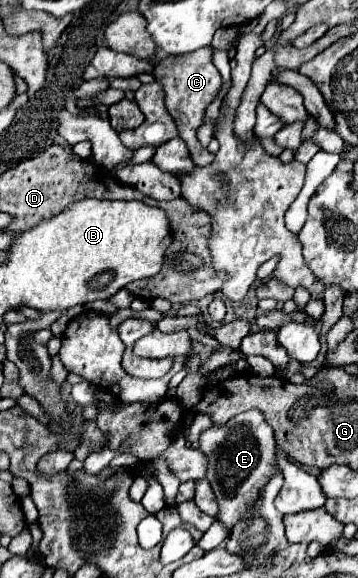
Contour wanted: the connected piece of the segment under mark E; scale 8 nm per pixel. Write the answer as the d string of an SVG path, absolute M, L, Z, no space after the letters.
M249 410L231 418L225 426L211 426L201 434L199 442L201 450L209 456L207 480L217 496L217 520L231 530L241 520L245 510L257 502L261 486L265 486L265 482L269 482L269 478L273 478L279 470L273 428L265 422L259 410Z

